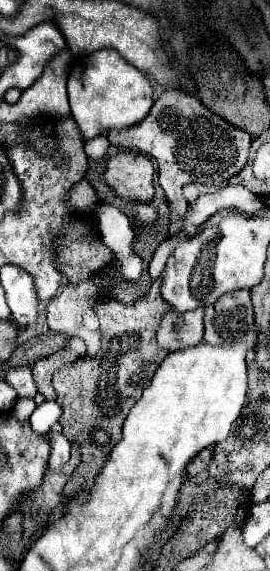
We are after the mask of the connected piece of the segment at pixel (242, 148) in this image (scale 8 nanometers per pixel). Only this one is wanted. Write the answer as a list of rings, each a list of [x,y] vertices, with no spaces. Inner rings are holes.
[[[166,89],[140,123],[126,129],[112,129],[106,137],[112,145],[146,153],[158,161],[158,181],[172,211],[186,211],[186,199],[182,197],[182,187],[186,183],[198,181],[220,185],[240,173],[248,161],[248,149],[252,143],[252,137],[246,131],[226,123],[198,99],[178,89]]]

